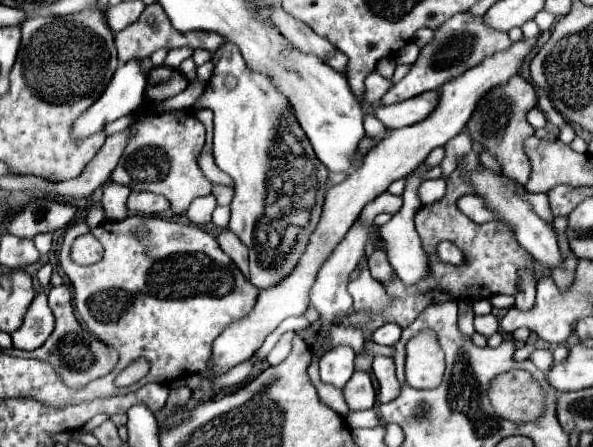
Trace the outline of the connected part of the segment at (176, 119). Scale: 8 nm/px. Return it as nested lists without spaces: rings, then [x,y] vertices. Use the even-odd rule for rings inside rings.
[[[194,109],[190,111],[164,111],[158,115],[138,115],[130,129],[136,129],[130,137],[116,169],[112,171],[112,181],[128,185],[132,191],[152,191],[173,201],[174,213],[185,214],[196,197],[212,193],[212,183],[206,179],[198,167],[198,155],[204,147],[204,127],[196,119]]]

